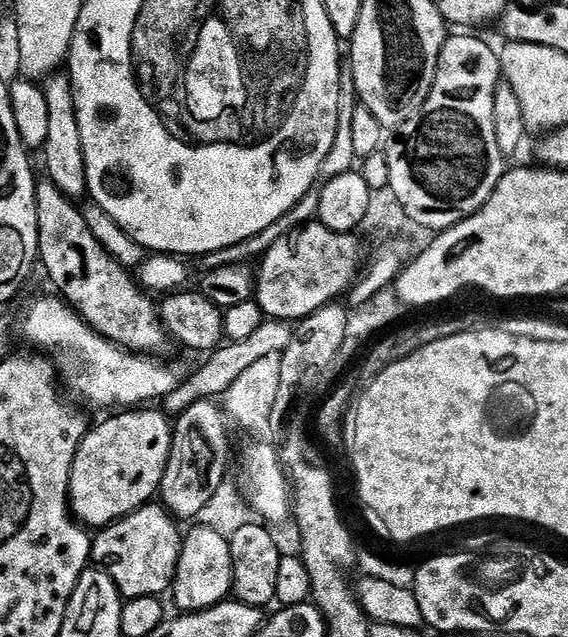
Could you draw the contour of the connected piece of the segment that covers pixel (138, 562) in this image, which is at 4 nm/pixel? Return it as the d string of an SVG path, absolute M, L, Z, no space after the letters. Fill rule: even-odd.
M143 503L135 508L139 509L133 510L120 521L112 520L94 534L91 555L94 564L110 575L119 589L120 597L159 597L170 590L184 534L179 533L171 518L174 516L162 504Z

